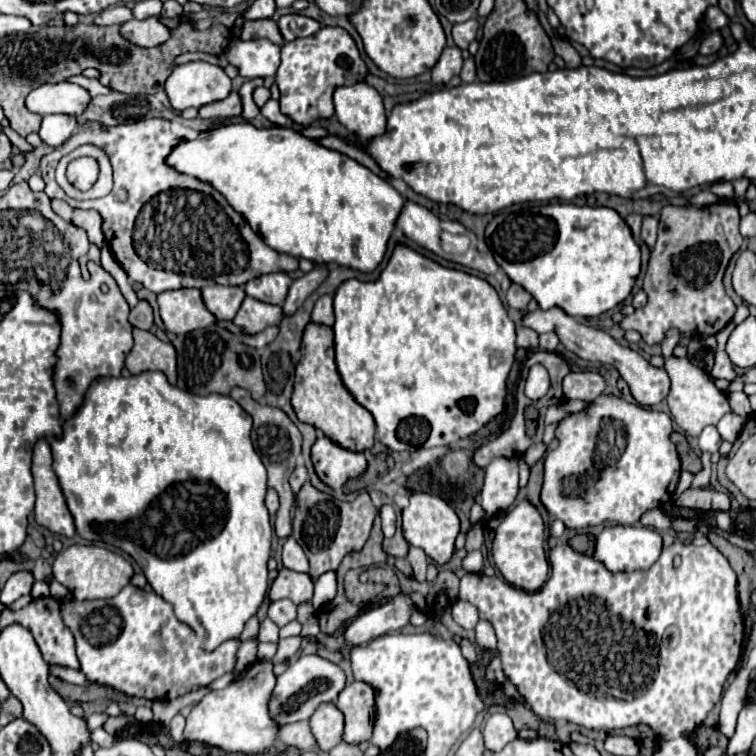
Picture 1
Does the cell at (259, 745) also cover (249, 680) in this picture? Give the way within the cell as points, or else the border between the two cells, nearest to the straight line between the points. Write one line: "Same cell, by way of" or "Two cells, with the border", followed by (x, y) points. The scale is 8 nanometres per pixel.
Same cell, by way of (249, 713)

